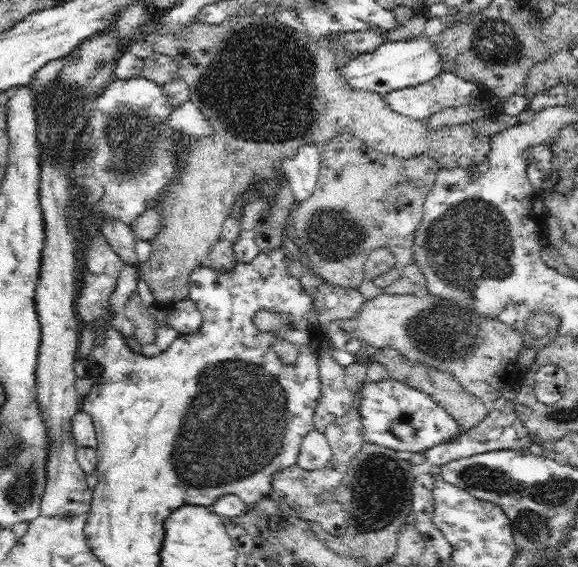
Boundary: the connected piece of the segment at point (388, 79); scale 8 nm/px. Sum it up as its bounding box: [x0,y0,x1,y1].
[340,35,442,95]

